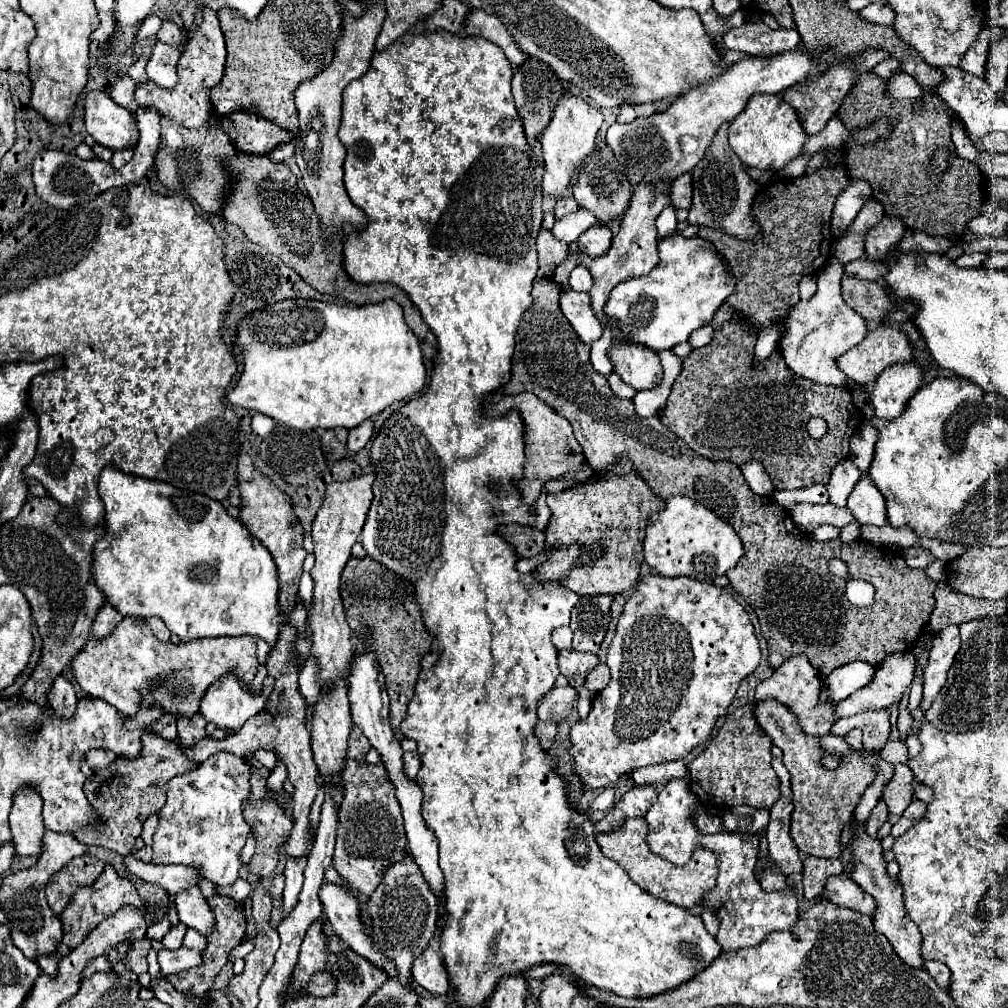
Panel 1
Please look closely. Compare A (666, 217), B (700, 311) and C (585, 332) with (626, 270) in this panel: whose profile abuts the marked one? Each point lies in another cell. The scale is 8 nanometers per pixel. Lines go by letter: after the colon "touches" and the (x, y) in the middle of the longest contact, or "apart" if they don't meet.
A: touches (656, 218)
B: touches (630, 277)
C: touches (593, 309)

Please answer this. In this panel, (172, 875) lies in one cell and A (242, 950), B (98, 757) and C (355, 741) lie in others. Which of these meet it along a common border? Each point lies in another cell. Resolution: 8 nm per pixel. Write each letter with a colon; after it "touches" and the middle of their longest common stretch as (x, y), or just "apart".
A: apart
B: apart
C: apart

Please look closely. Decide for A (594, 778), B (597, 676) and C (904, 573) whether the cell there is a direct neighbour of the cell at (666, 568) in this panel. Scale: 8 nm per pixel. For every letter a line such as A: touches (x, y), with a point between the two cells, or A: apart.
A: touches (680, 576)
B: apart
C: touches (717, 516)

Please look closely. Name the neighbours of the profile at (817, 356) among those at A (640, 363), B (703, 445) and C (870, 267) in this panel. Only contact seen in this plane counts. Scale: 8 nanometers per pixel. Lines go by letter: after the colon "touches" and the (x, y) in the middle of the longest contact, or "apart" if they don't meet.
A: apart
B: touches (806, 378)
C: touches (843, 269)

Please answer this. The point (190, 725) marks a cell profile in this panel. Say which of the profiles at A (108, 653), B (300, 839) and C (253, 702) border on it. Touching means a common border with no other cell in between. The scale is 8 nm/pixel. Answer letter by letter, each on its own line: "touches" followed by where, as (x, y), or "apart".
A: touches (187, 717)
B: touches (193, 745)
C: touches (202, 716)

